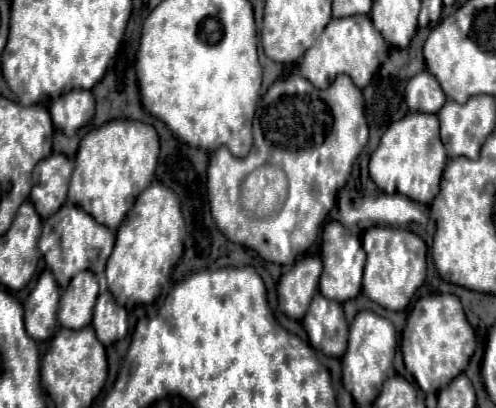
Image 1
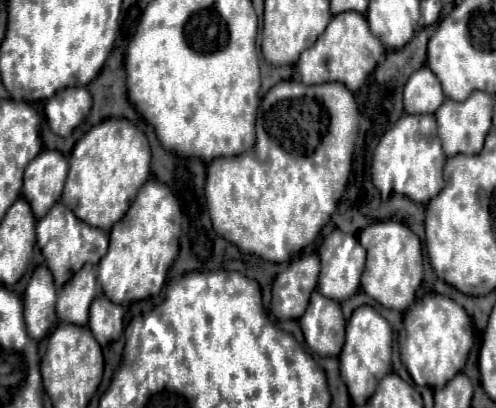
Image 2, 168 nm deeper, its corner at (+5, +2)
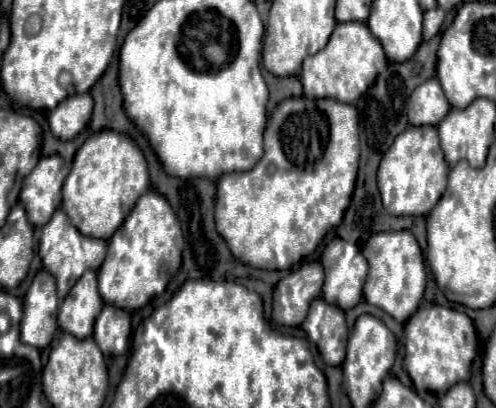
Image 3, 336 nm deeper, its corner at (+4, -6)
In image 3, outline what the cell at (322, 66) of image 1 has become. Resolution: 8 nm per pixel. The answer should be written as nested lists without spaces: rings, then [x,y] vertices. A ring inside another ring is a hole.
[[[338,23],[327,46],[303,62],[303,72],[301,72],[303,96],[305,98],[335,98],[345,104],[353,104],[373,84],[377,76],[373,56],[381,56],[381,54],[383,54],[381,44],[379,40],[373,40],[373,34],[369,32],[366,23]]]

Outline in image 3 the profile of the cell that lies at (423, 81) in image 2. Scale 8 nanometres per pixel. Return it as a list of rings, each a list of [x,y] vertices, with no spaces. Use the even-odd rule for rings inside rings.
[[[431,78],[421,86],[417,86],[407,104],[409,124],[413,126],[425,126],[425,124],[437,126],[447,116],[449,110],[451,106],[437,78]]]

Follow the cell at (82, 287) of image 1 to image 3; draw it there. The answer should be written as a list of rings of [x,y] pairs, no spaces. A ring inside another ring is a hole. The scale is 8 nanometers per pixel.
[[[89,270],[85,276],[81,276],[81,280],[77,280],[69,296],[63,300],[57,316],[59,328],[77,336],[79,340],[89,338],[101,308],[103,300],[97,292],[97,272]]]

